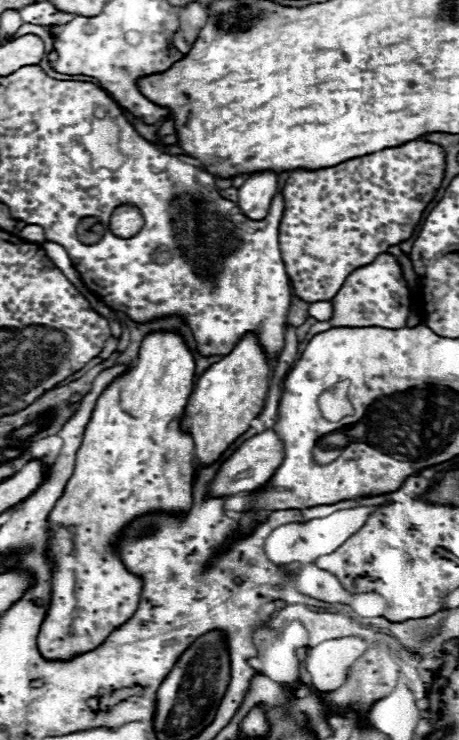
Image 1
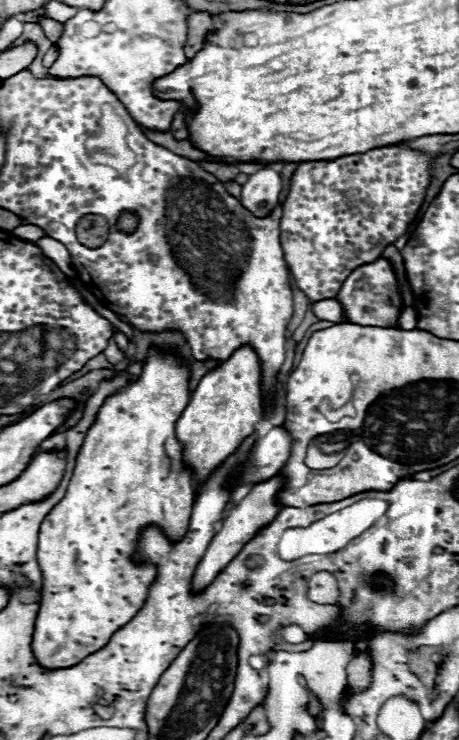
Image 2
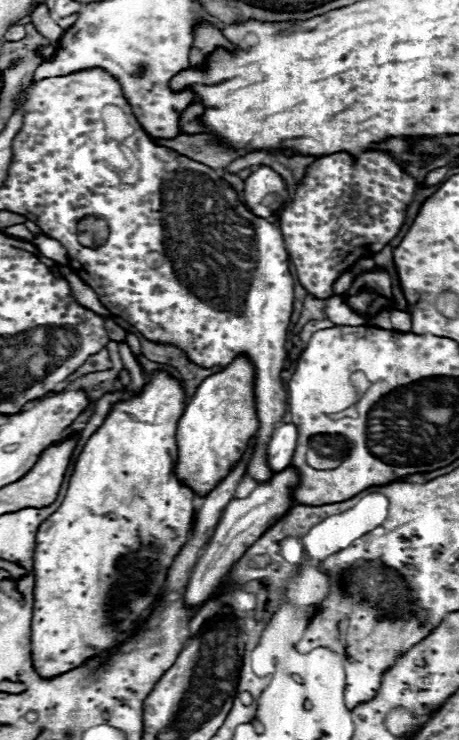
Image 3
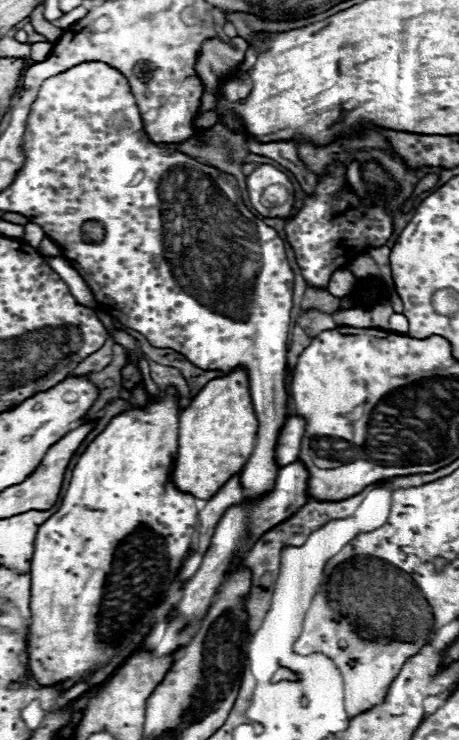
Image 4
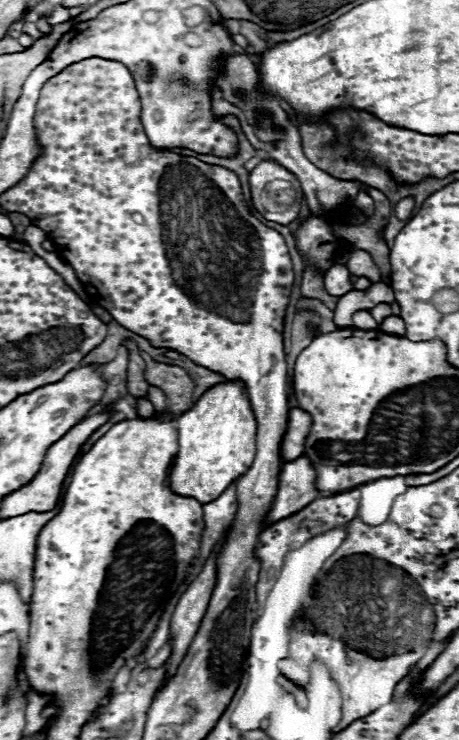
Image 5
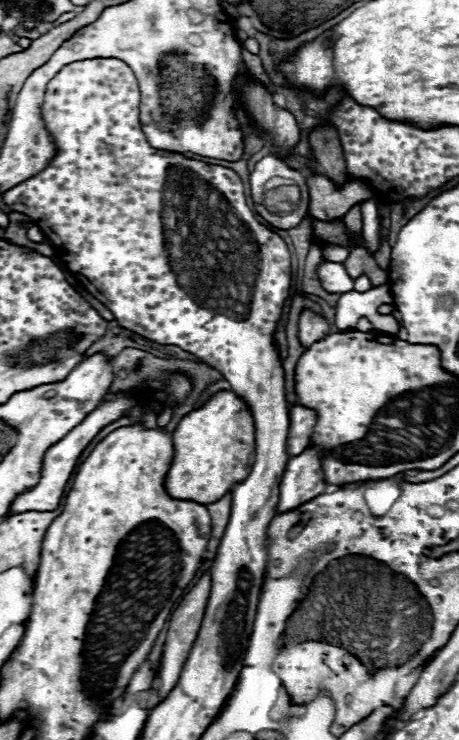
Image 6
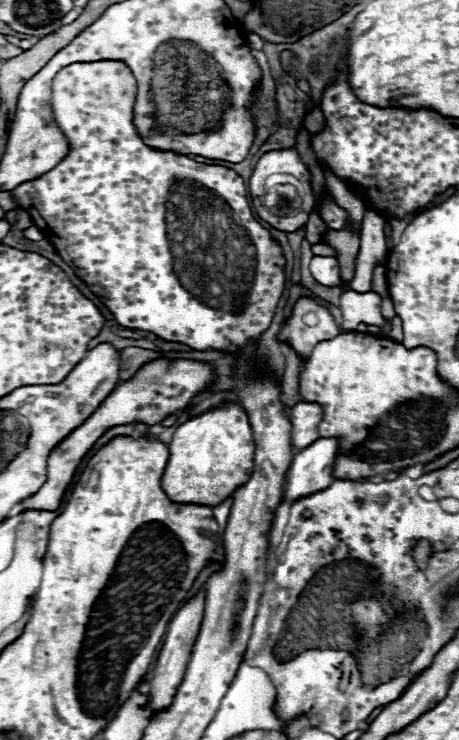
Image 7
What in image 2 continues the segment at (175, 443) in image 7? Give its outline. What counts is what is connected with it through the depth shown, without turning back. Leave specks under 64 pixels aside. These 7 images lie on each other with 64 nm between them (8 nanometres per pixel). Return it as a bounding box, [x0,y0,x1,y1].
[176,346,262,484]

